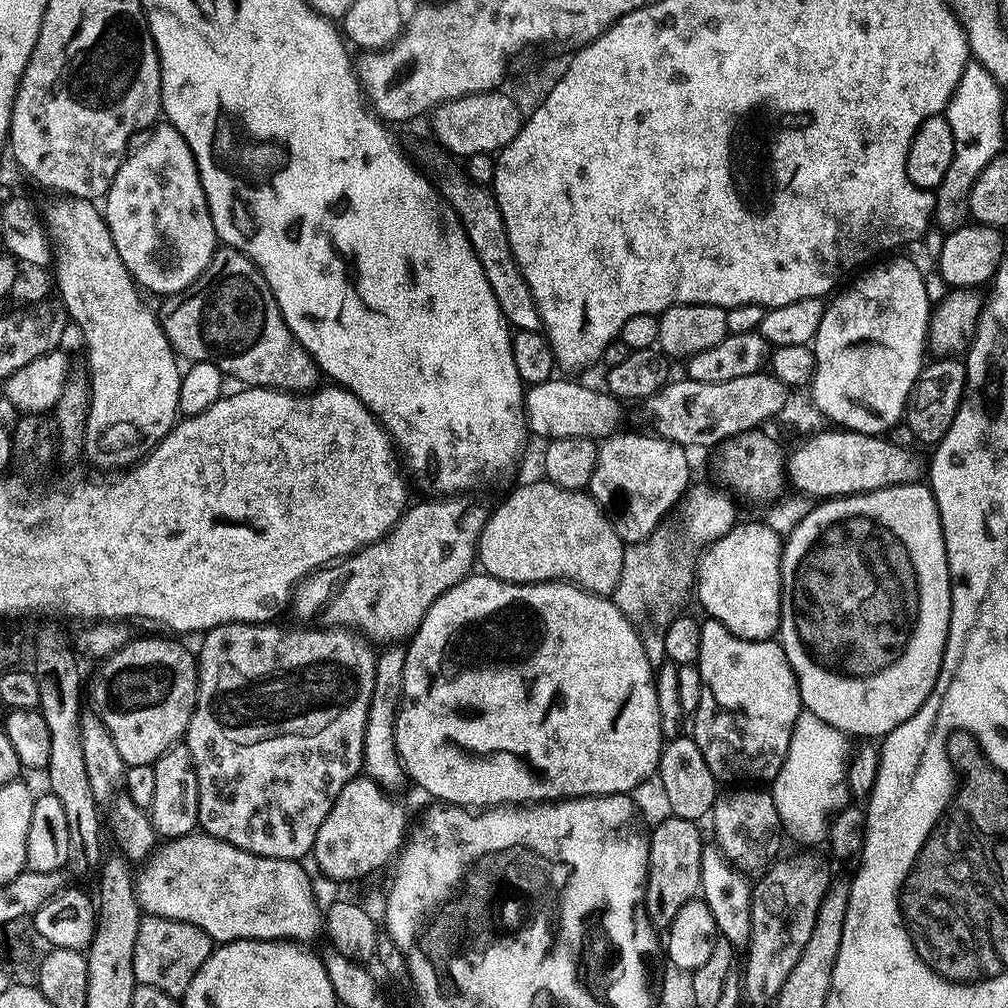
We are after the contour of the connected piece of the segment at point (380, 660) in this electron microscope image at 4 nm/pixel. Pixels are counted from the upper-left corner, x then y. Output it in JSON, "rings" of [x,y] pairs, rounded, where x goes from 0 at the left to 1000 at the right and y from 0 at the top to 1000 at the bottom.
{"rings":[[[387,641],[378,647],[381,648],[373,651],[371,685],[363,712],[359,762],[376,782],[386,788],[392,788],[400,778],[403,778],[401,757],[397,755],[397,748],[393,743],[393,709],[396,708],[401,693],[401,662],[405,648],[397,641]]]}

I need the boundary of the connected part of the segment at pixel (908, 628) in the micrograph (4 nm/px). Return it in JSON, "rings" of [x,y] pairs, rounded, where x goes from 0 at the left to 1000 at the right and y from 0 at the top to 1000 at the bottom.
{"rings":[[[920,479],[892,480],[870,488],[855,488],[847,492],[821,494],[811,499],[792,518],[792,522],[777,537],[774,550],[774,625],[772,637],[790,670],[794,682],[794,697],[815,716],[827,720],[842,731],[870,730],[876,732],[899,716],[917,699],[931,677],[931,669],[940,636],[940,622],[944,608],[944,574],[940,568],[940,555],[937,541],[937,527],[933,507],[924,483]]]}

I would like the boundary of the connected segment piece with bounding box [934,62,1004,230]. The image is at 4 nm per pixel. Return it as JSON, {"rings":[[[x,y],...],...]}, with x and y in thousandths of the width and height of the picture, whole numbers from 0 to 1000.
{"rings":[[[961,62],[954,69],[954,77],[940,99],[938,114],[942,121],[942,129],[946,133],[946,157],[942,161],[942,169],[938,169],[938,177],[933,182],[929,191],[928,221],[934,222],[937,228],[953,225],[961,217],[960,193],[970,177],[970,173],[987,155],[993,154],[996,143],[996,99],[992,96],[993,84],[988,82],[984,74],[973,63]]]}

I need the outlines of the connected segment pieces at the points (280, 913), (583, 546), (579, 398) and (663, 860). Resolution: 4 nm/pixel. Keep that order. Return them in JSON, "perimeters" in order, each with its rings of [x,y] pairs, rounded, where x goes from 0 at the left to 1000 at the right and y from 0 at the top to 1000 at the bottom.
{"perimeters":[[[[195,823],[176,833],[163,833],[142,854],[139,866],[133,869],[135,893],[140,906],[170,913],[188,915],[196,919],[212,935],[227,933],[288,933],[310,935],[319,919],[319,905],[312,884],[312,873],[302,866],[301,856],[253,849],[239,841],[228,839],[216,831]]],[[[536,474],[533,480],[520,480],[505,490],[504,496],[500,496],[492,504],[492,509],[485,511],[480,518],[480,524],[476,527],[474,537],[474,560],[483,570],[501,575],[507,579],[542,579],[545,577],[559,577],[570,579],[572,583],[578,583],[581,587],[588,587],[591,591],[606,592],[608,585],[613,581],[613,573],[617,573],[617,558],[619,557],[620,539],[609,526],[607,517],[603,515],[603,509],[587,495],[582,487],[556,484],[543,474]]],[[[549,375],[537,381],[527,382],[520,390],[520,408],[525,426],[545,438],[558,435],[581,435],[598,438],[604,433],[616,428],[615,416],[619,409],[615,406],[616,398],[602,388],[594,389],[591,385],[582,385],[579,381],[570,381],[570,376]]],[[[665,809],[656,817],[646,822],[643,834],[643,875],[641,878],[641,893],[651,897],[647,905],[656,913],[659,919],[667,916],[681,895],[691,892],[696,871],[696,847],[700,837],[694,830],[695,818],[688,813],[673,812]]]]}

